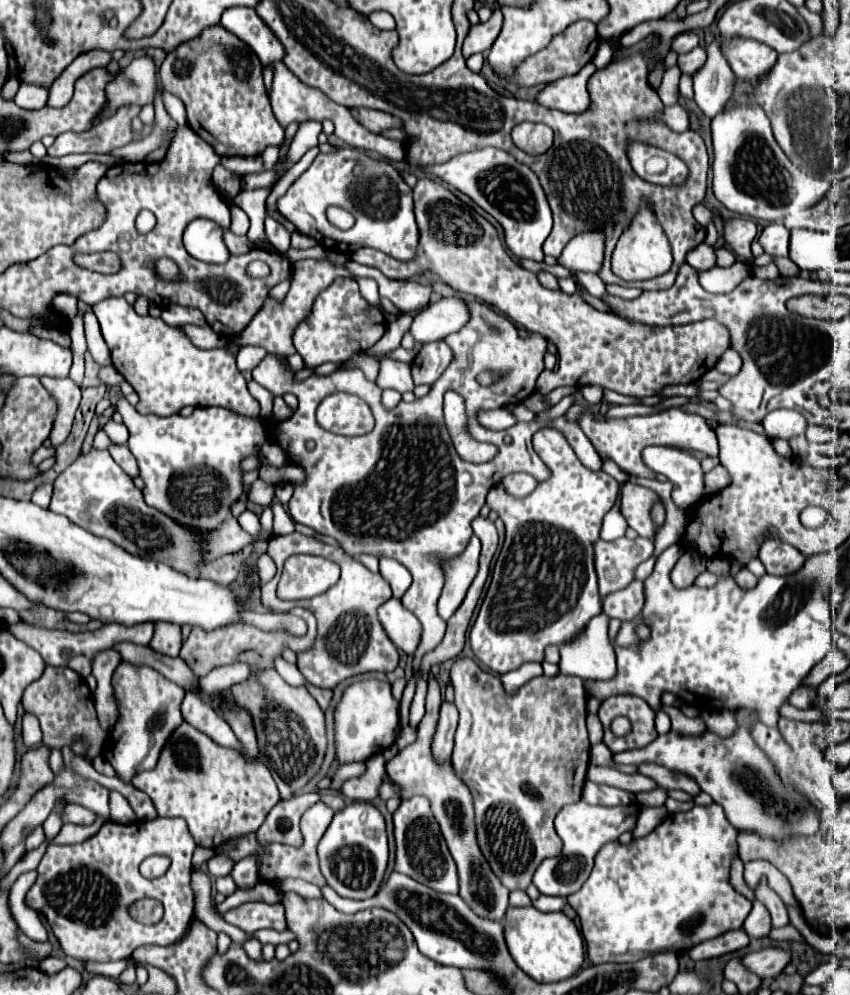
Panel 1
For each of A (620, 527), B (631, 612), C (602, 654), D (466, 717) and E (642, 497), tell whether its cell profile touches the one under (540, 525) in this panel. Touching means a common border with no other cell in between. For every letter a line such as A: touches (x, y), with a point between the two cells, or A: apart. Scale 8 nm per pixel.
A: touches (603, 518)
B: touches (601, 605)
C: touches (581, 628)
D: touches (485, 668)
E: touches (618, 493)

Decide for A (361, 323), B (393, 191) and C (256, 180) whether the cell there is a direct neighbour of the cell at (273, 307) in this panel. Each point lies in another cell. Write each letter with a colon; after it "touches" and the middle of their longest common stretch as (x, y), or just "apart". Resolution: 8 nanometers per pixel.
A: touches (312, 309)
B: touches (342, 252)
C: apart

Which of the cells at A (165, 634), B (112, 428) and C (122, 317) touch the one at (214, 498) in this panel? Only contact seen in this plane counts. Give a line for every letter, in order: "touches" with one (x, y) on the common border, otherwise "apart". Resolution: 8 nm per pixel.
A: apart
B: touches (127, 431)
C: touches (228, 409)

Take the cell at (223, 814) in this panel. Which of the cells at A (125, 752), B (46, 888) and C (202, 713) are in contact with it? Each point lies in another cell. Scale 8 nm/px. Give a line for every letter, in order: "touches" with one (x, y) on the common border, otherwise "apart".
A: touches (160, 754)
B: touches (171, 817)
C: touches (210, 737)

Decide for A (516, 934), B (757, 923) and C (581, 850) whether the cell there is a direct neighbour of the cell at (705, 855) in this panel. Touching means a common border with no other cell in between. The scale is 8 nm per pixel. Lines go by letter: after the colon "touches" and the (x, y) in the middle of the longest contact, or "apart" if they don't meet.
A: touches (584, 942)
B: touches (747, 915)
C: touches (592, 867)

